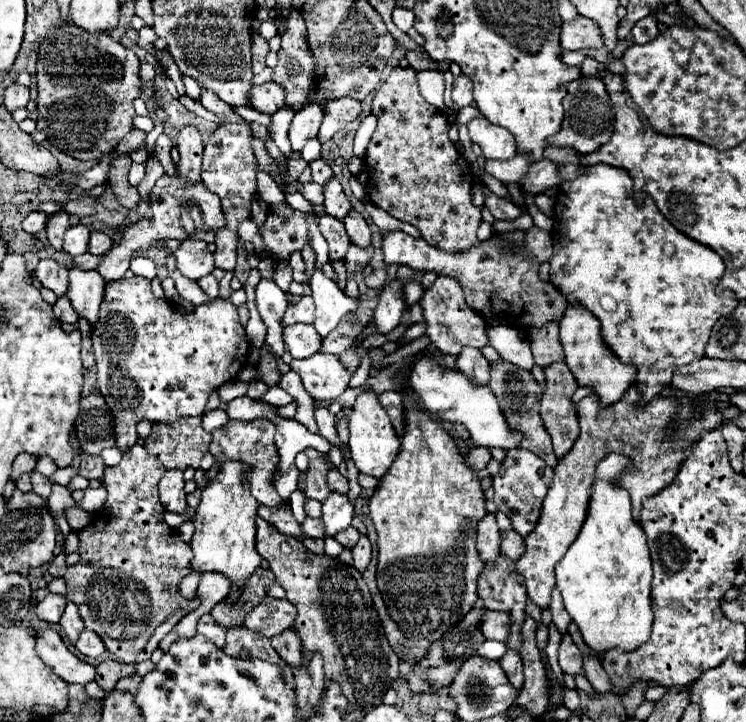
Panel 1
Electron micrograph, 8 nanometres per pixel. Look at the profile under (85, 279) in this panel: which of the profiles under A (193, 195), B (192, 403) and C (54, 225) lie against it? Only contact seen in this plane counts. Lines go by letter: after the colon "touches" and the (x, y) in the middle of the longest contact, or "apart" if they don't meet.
A: touches (101, 275)
B: touches (100, 305)
C: apart

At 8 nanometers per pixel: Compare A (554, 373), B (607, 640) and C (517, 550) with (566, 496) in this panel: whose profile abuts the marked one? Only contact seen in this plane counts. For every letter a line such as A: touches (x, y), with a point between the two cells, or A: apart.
A: touches (578, 435)
B: touches (588, 502)
C: touches (524, 549)

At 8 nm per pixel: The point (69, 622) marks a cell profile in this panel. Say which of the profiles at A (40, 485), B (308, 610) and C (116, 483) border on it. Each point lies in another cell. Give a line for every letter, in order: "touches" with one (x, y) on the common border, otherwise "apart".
A: apart
B: apart
C: touches (78, 611)

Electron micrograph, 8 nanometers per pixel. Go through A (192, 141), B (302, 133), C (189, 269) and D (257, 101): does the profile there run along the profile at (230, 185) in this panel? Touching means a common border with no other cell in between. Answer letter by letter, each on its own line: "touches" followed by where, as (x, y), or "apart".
A: touches (201, 161)
B: apart
C: touches (213, 260)
D: apart

